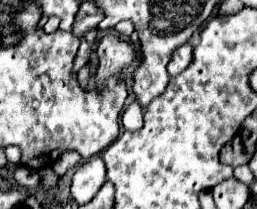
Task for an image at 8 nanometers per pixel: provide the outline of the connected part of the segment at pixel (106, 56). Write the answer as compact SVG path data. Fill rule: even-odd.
M118 34L102 36L96 54L100 60L98 74L96 74L98 88L104 88L106 78L122 72L122 68L126 68L128 64L132 64L138 58L134 52L134 46L126 40L122 40L122 36L118 36Z

